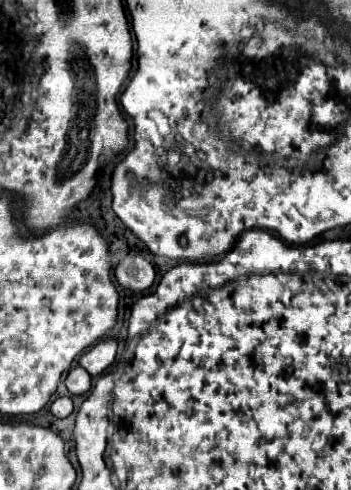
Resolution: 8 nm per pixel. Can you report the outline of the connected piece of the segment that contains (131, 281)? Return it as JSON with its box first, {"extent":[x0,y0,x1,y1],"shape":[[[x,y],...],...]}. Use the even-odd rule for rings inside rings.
{"extent":[115,256,155,290],"shape":[[[127,256],[115,268],[115,278],[129,290],[147,290],[155,280],[155,270],[143,256]]]}

